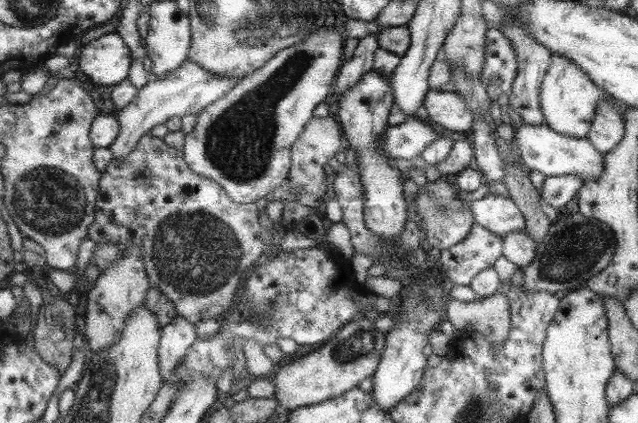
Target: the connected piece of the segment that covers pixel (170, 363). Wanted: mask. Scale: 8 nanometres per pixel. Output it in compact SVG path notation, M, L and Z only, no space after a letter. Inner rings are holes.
M180 315L162 330L159 358L165 381L173 377L173 371L185 360L198 340L194 324Z

